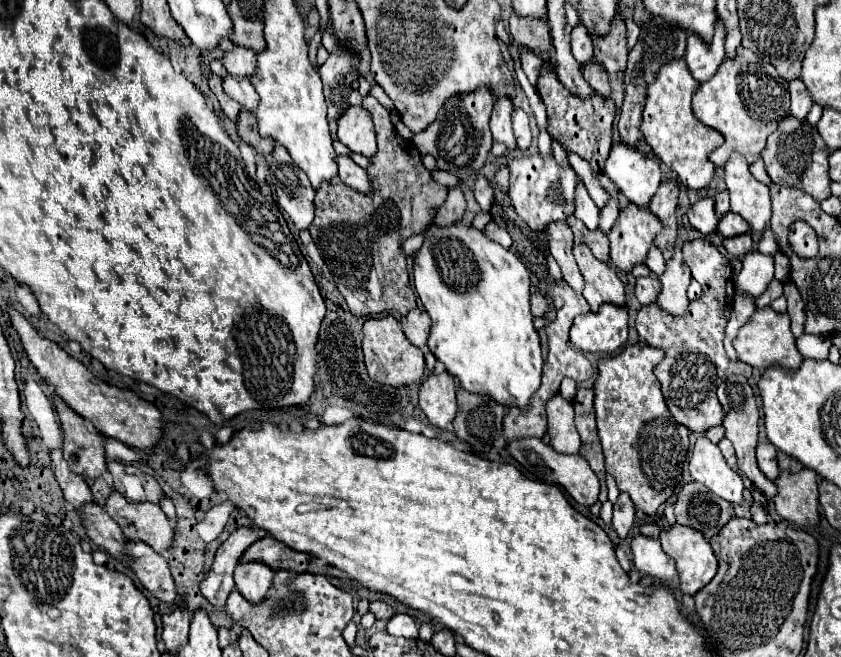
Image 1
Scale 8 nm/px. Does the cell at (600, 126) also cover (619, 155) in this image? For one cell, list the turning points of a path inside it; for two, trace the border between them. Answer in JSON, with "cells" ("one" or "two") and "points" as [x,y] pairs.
{"cells":"two","points":[[605,171],[606,160],[608,159],[608,156],[610,155],[610,150],[613,146]]}

